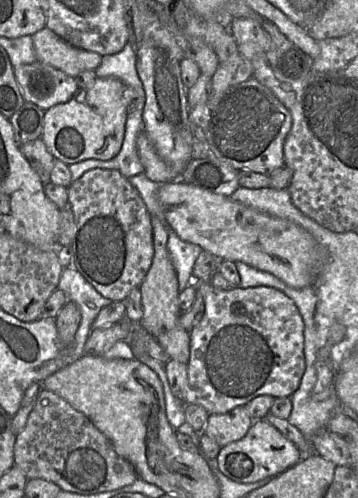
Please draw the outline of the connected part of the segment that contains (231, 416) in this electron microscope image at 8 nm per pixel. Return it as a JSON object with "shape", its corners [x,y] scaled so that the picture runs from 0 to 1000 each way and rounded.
{"shape":[[[665,815],[634,829],[584,831],[567,867],[578,871],[584,878],[589,878],[595,884],[601,884],[615,898],[626,898],[640,890],[648,890],[654,886],[679,880],[693,867],[709,843],[721,843],[721,841],[704,841],[696,835],[684,815]]]}

